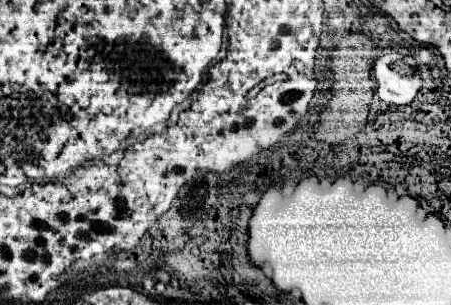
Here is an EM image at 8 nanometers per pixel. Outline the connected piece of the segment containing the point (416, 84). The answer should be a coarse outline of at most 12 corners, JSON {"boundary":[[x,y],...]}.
{"boundary":[[398,51],[374,61],[376,93],[388,105],[410,105],[422,87]]}

